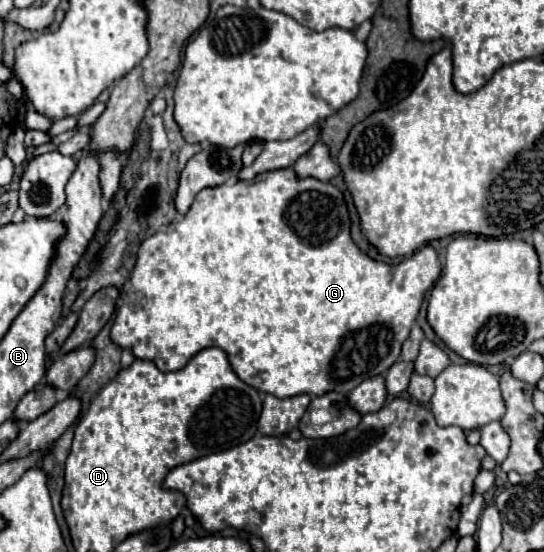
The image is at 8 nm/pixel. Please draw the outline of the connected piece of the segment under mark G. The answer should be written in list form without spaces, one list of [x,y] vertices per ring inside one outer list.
[[[293,168],[273,170],[259,174],[251,182],[229,182],[221,184],[217,188],[203,188],[195,202],[191,204],[189,212],[183,216],[183,220],[169,224],[165,230],[153,234],[151,238],[143,240],[137,250],[135,268],[129,276],[129,286],[125,288],[121,296],[121,306],[117,308],[113,326],[111,326],[111,340],[119,348],[131,350],[135,358],[151,360],[161,372],[181,370],[189,358],[193,358],[197,352],[209,346],[221,348],[231,366],[233,372],[249,386],[253,386],[259,392],[273,394],[277,398],[291,398],[297,394],[309,394],[309,396],[323,396],[325,392],[351,392],[367,378],[379,376],[387,372],[397,360],[401,352],[401,344],[409,336],[409,330],[419,314],[419,308],[423,304],[425,292],[435,284],[435,280],[441,274],[437,252],[431,246],[423,246],[413,256],[401,260],[399,264],[385,264],[375,262],[367,254],[363,254],[349,236],[349,212],[347,204],[343,200],[343,194],[321,180],[305,178],[297,180]]]

